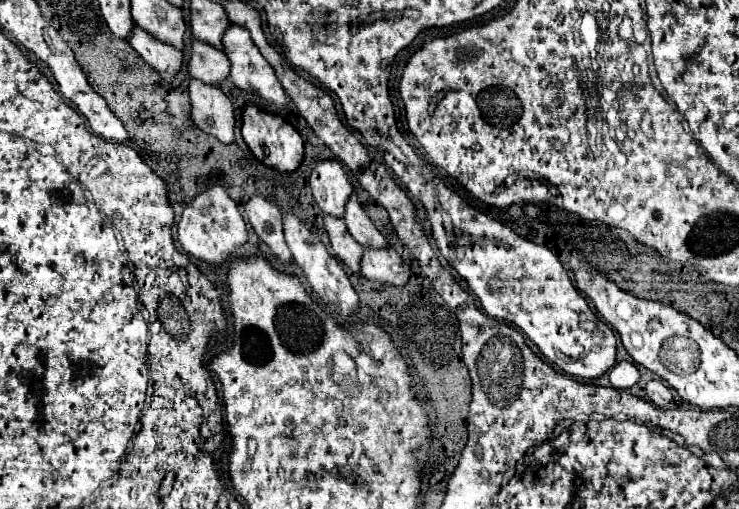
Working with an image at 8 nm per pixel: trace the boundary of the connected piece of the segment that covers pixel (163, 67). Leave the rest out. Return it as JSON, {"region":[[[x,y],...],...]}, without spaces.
{"region":[[[134,24],[134,28],[130,30],[130,36],[126,38],[126,42],[166,80],[170,82],[172,76],[180,70],[180,62],[182,62],[182,52],[162,40],[158,40],[156,36],[152,36],[150,32],[146,32],[144,28],[140,28],[138,24]]]}

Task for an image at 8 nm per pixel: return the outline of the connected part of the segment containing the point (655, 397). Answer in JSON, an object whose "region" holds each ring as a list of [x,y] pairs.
{"region":[[[650,380],[646,385],[646,394],[656,406],[666,406],[672,402],[672,390],[660,380]]]}

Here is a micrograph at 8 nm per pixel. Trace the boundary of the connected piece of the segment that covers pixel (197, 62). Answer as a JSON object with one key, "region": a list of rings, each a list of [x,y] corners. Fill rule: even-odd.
{"region":[[[192,36],[188,72],[192,78],[198,78],[202,82],[220,84],[230,74],[230,64],[220,48],[204,44],[204,40]]]}

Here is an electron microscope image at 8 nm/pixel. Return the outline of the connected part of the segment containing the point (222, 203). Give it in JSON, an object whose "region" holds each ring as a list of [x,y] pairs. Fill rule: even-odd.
{"region":[[[218,184],[210,186],[188,202],[178,222],[178,242],[184,252],[210,264],[222,264],[230,254],[236,252],[236,244],[246,242],[246,238],[246,224],[238,212],[238,204],[228,196],[226,188]]]}

